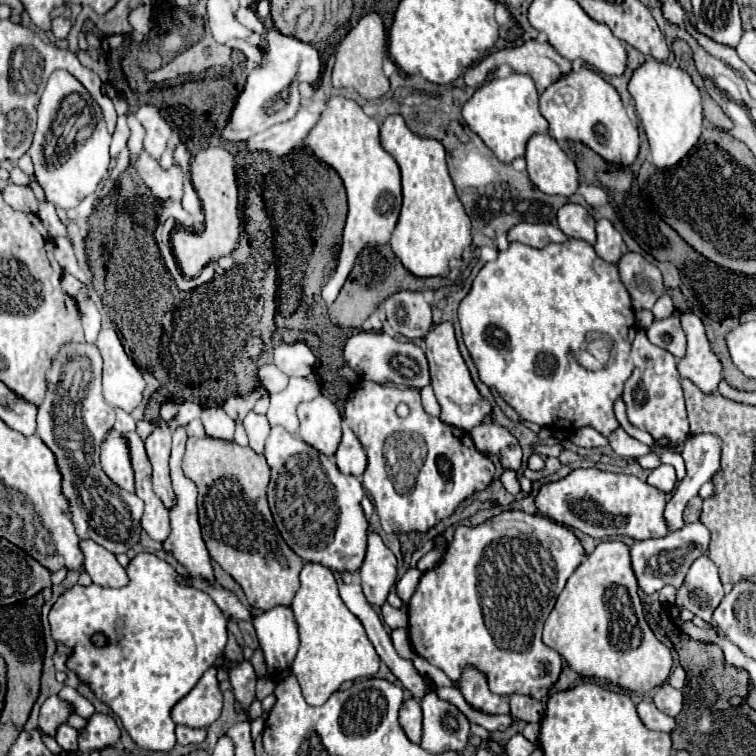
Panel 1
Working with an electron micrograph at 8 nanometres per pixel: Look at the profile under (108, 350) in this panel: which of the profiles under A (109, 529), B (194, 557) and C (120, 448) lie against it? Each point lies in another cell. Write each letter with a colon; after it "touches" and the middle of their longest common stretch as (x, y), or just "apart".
A: touches (101, 377)
B: apart
C: apart

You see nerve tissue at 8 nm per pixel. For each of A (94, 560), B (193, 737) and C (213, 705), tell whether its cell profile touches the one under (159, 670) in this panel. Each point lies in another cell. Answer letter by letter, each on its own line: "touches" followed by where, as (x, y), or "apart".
A: touches (115, 586)
B: touches (175, 734)
C: touches (187, 693)

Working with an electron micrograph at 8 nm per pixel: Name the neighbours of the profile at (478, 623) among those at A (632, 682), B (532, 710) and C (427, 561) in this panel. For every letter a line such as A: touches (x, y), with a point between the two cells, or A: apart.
A: touches (551, 611)
B: touches (526, 695)
C: touches (438, 561)

